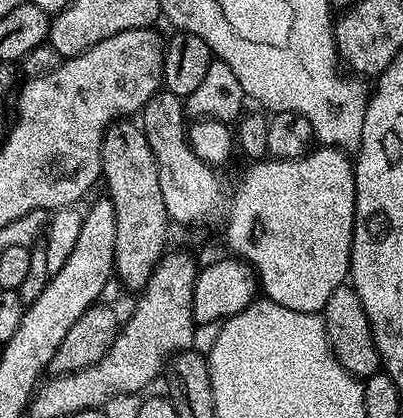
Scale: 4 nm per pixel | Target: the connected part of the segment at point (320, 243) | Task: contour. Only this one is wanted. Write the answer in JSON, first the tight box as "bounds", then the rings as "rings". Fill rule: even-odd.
{"bounds":[140,89,354,314],"rings":[[[168,89],[154,95],[140,112],[140,125],[152,152],[156,156],[156,168],[160,172],[160,193],[164,196],[164,208],[171,223],[194,226],[205,218],[218,218],[226,210],[225,249],[233,257],[253,266],[258,275],[261,293],[269,301],[296,312],[318,314],[328,304],[328,296],[347,281],[350,273],[352,232],[354,231],[354,163],[347,151],[336,146],[319,145],[302,158],[276,158],[254,160],[238,178],[230,203],[226,206],[226,194],[217,178],[215,167],[208,165],[194,151],[191,139],[186,139],[184,102]]]}

